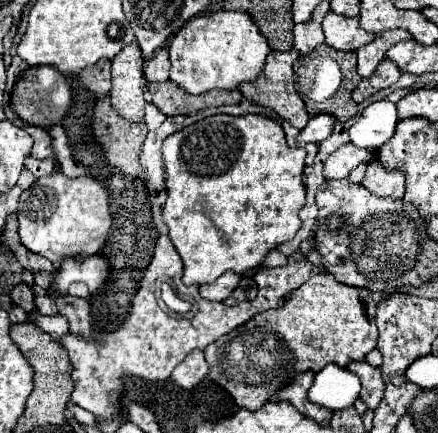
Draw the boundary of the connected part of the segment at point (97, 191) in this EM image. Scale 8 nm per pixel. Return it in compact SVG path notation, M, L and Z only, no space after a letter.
M53 172L51 176L45 176L45 178L37 180L33 184L33 188L29 188L29 190L25 190L21 194L17 218L19 218L21 242L31 252L45 256L53 264L61 264L61 258L75 258L75 256L79 256L79 260L81 260L81 258L87 258L89 254L97 254L99 248L105 244L107 232L111 228L109 194L101 186L101 182L97 182L95 178L81 176L81 178L71 180L65 174L61 174L61 172Z

